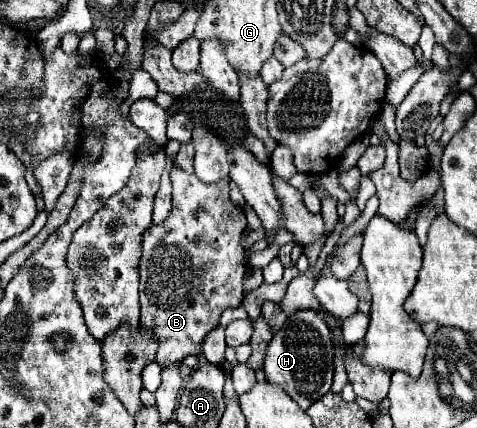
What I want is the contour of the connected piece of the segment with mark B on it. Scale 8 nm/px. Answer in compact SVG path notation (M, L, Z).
M192 143L180 145L174 159L170 181L172 181L172 215L160 223L150 225L144 233L142 259L140 259L140 305L142 325L154 331L160 339L156 361L164 367L168 363L182 361L188 355L200 355L204 337L220 325L220 315L228 307L238 307L244 297L242 281L246 277L246 259L240 237L246 229L244 211L234 205L228 197L228 179L224 183L202 183L192 167Z

